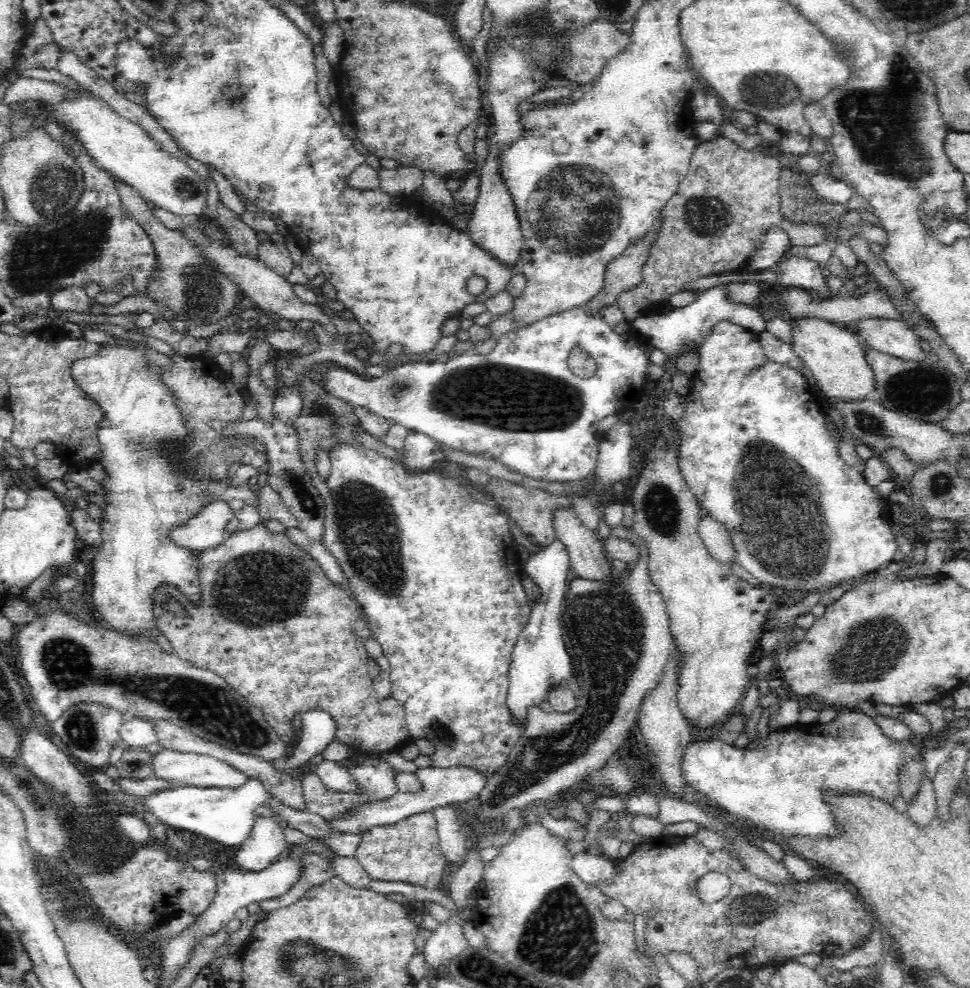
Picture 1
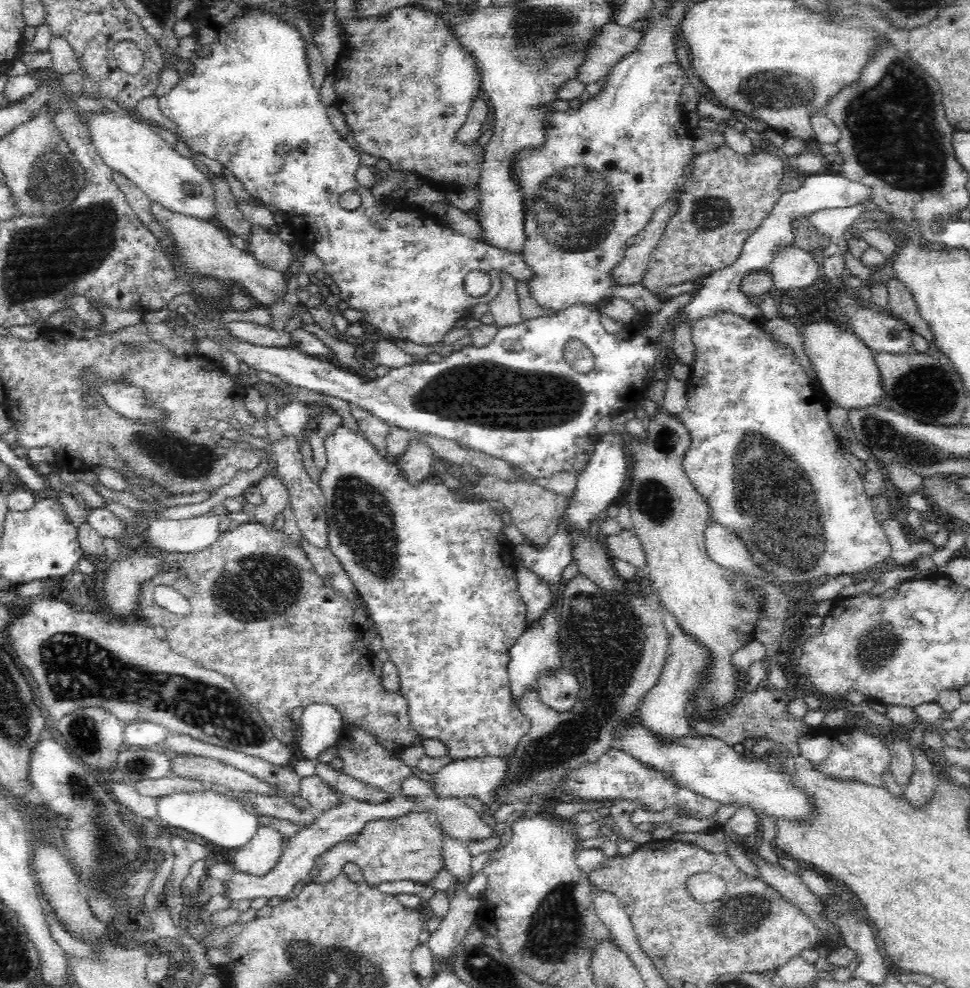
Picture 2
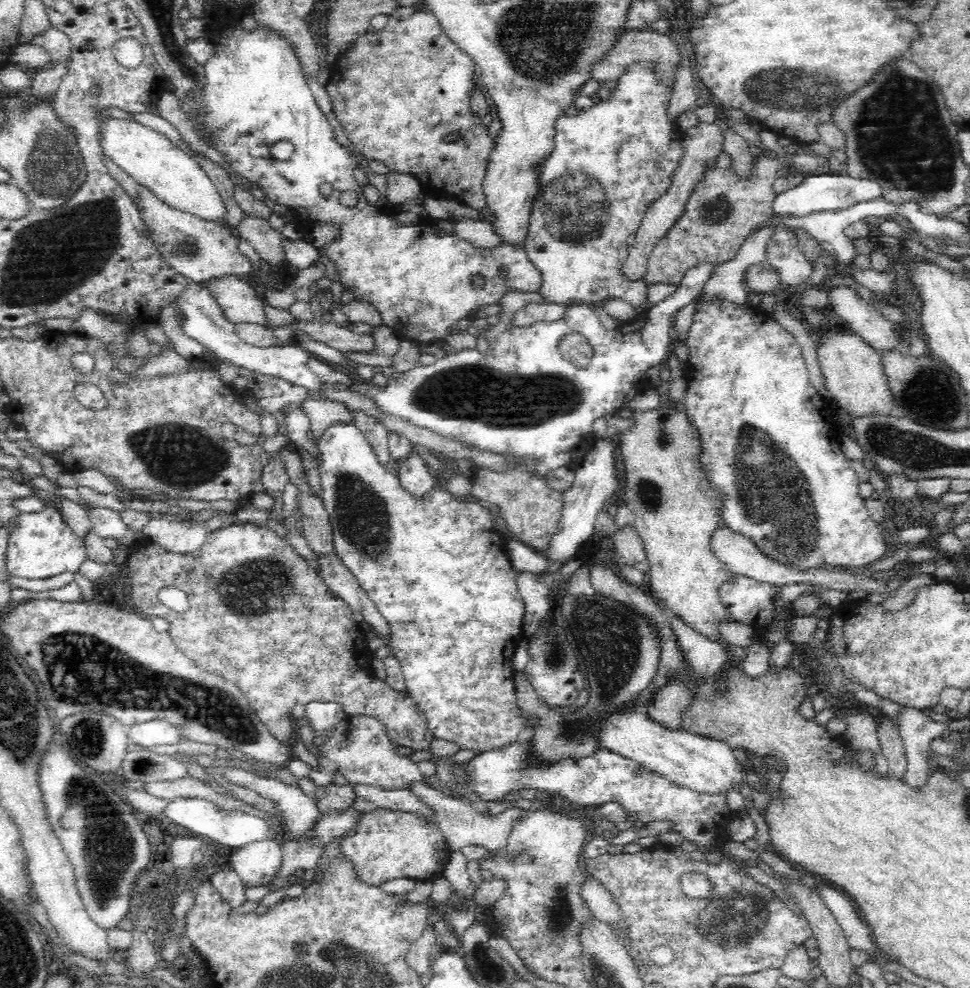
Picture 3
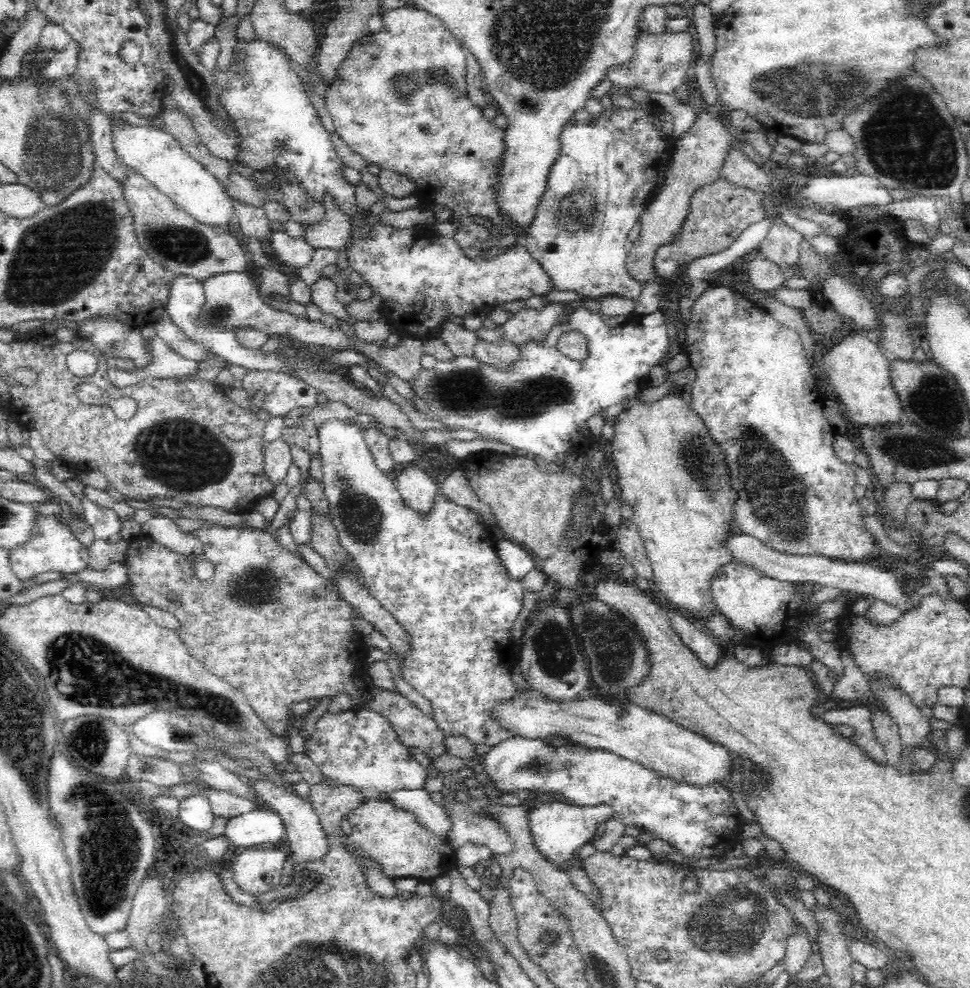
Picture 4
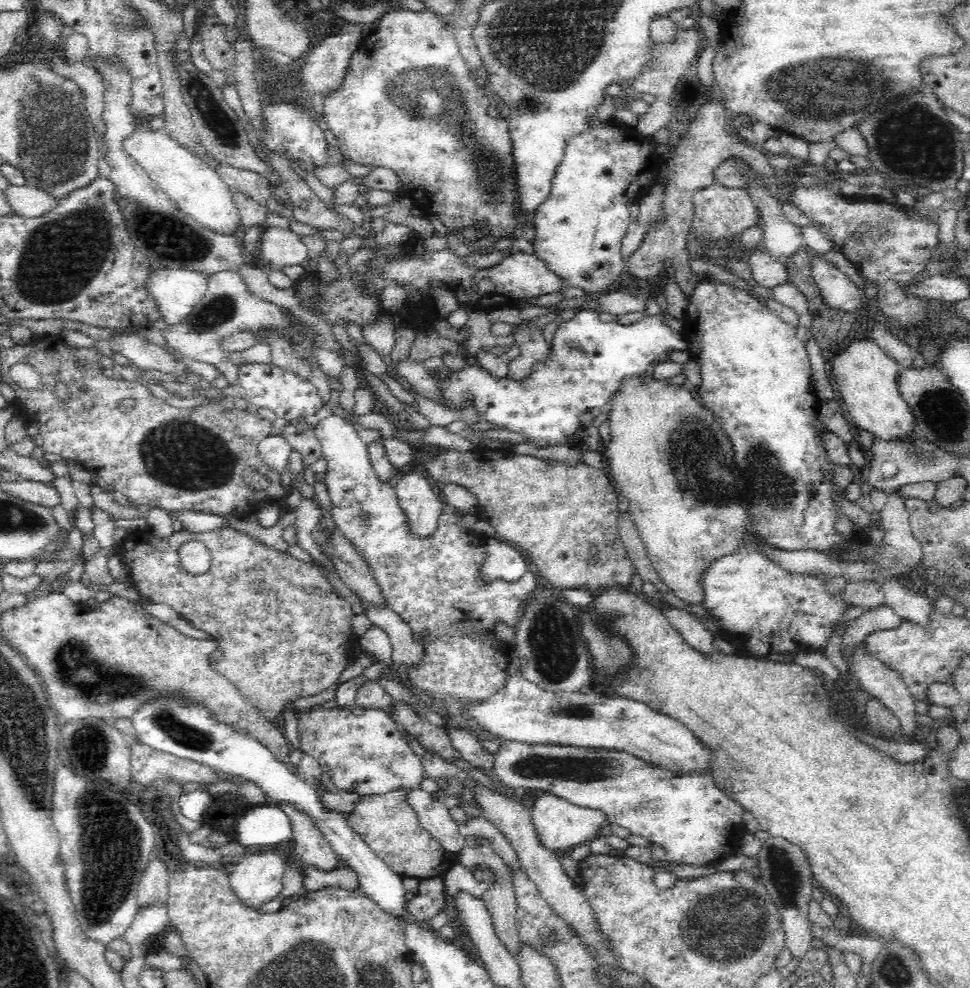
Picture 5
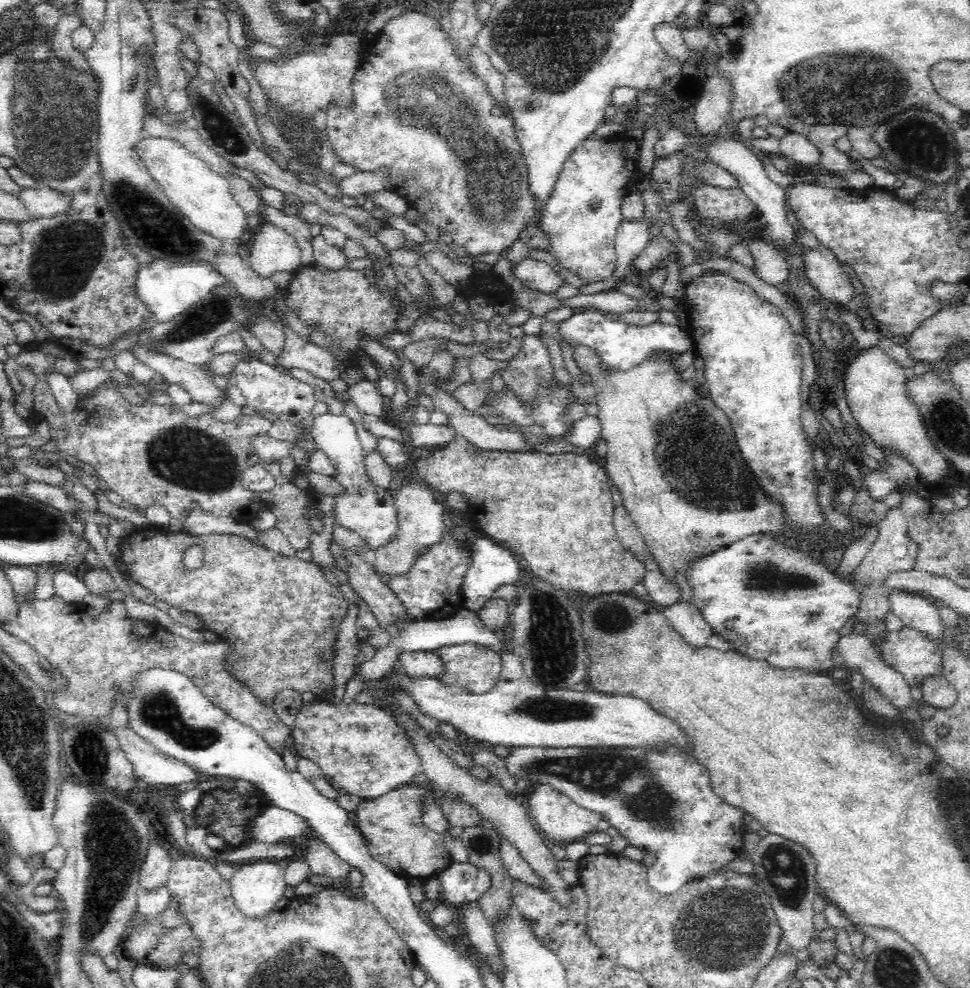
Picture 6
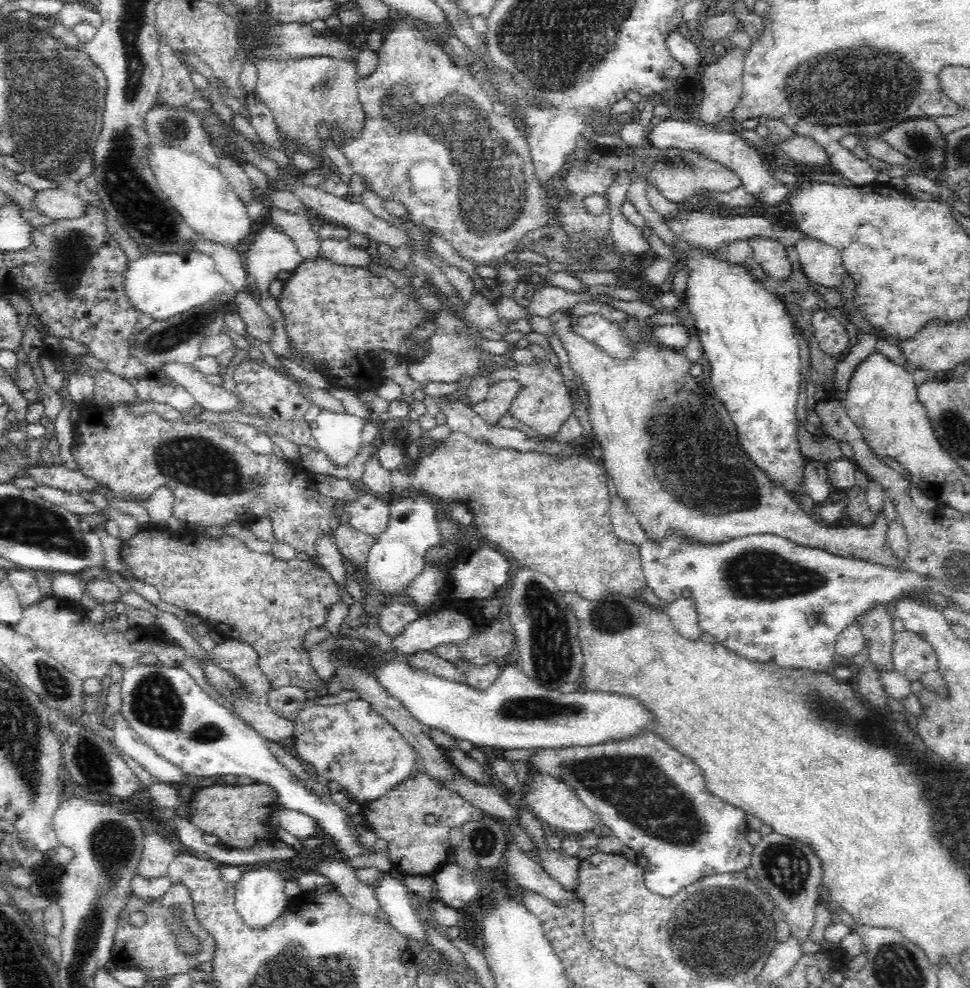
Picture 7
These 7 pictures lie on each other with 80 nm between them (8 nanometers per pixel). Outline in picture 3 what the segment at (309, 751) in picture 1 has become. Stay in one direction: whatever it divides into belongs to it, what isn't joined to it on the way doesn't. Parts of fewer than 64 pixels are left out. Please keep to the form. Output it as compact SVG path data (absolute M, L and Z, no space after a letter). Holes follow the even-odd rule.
M312 701L306 704L305 708L305 718L314 730L314 746L317 746L321 741L326 729L329 729L334 723L347 715L344 706L340 702Z

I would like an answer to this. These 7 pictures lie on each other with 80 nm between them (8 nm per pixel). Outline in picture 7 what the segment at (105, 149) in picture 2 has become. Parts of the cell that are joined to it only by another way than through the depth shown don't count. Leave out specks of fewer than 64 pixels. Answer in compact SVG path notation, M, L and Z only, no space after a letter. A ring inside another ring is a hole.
M162 144L151 146L149 160L161 192L198 239L226 247L240 244L250 234L253 220L245 203L209 162L180 149L162 147Z

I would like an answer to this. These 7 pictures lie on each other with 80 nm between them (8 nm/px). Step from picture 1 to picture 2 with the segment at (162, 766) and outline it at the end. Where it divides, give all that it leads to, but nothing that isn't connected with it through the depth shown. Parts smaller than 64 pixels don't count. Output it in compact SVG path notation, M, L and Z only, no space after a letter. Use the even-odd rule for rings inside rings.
M188 755L176 756L173 762L175 762L175 774L191 779L200 779L207 786L218 784L229 788L231 791L237 790L239 793L250 791L257 793L258 796L274 796L282 799L298 812L316 813L310 802L300 793L286 793L284 789L228 764L205 757Z

